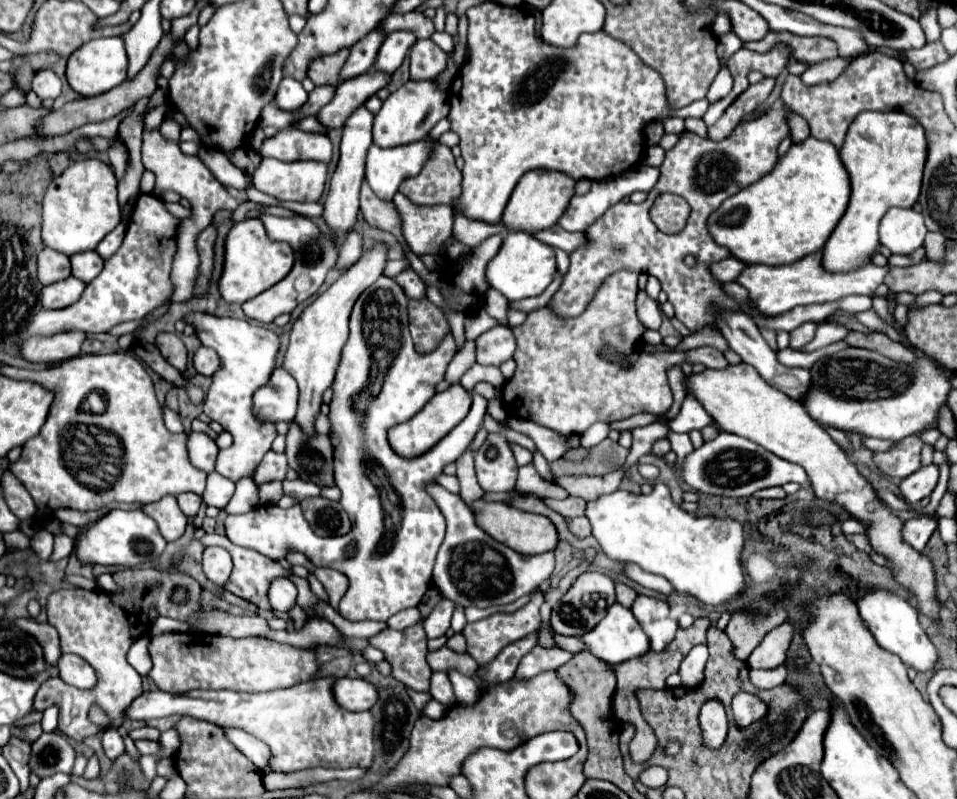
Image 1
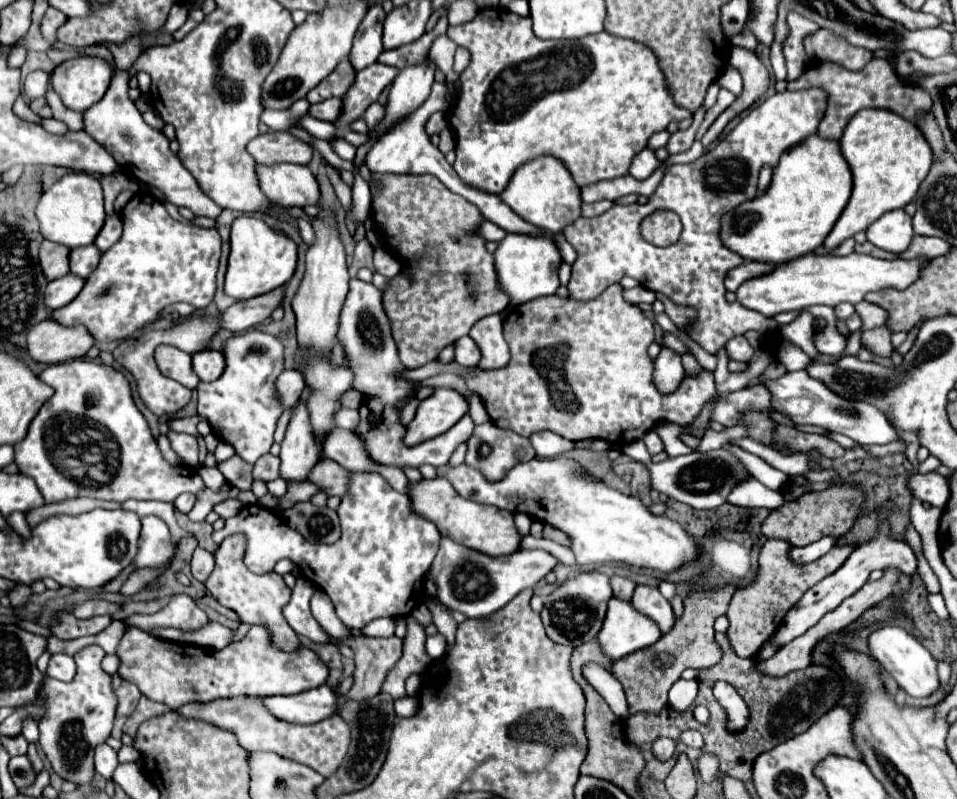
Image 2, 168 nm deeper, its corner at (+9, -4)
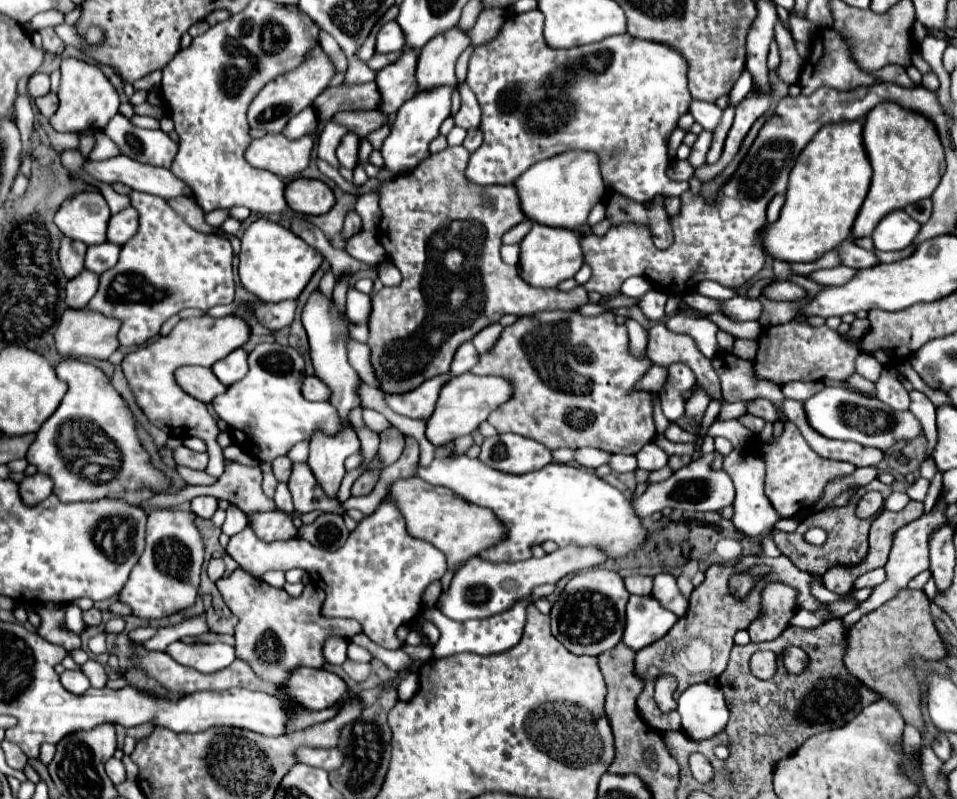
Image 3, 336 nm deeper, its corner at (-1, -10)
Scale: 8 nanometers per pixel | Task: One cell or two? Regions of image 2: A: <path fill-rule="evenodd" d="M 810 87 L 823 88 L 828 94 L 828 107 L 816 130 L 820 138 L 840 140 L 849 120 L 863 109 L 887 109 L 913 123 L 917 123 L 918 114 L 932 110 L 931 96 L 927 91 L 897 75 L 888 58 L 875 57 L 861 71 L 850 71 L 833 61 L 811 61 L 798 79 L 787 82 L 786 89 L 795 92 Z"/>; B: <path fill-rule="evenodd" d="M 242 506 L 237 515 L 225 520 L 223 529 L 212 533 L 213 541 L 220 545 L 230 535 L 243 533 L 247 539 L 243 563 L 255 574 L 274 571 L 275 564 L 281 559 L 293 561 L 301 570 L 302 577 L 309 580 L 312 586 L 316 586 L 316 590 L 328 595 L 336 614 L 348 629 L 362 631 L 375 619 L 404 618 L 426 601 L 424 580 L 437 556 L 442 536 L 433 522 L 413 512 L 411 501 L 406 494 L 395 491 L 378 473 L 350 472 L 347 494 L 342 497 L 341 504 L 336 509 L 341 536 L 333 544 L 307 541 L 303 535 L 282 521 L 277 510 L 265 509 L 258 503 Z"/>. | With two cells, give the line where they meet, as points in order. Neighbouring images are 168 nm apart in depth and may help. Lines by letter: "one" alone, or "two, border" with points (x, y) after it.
A: one
B: one

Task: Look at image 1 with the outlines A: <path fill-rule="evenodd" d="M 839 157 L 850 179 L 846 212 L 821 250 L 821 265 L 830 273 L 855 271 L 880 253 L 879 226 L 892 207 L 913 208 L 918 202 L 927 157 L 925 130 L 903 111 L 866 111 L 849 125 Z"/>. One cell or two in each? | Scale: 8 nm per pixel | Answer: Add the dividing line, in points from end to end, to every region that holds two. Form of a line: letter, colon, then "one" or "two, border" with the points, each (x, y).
A: one

